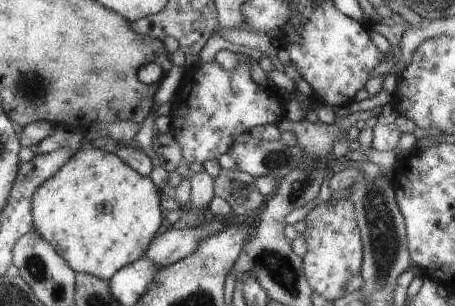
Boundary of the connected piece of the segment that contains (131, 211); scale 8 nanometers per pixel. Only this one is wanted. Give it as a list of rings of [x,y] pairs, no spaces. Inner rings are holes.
[[[84,144],[71,159],[43,182],[31,199],[34,230],[76,271],[110,280],[122,267],[135,263],[155,235],[166,227],[167,201],[149,176],[142,177],[116,154]]]

